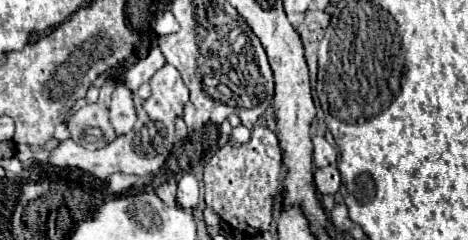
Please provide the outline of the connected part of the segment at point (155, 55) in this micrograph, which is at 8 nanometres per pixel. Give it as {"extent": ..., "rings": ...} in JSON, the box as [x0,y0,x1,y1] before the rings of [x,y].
{"extent":[124,47,164,91],"rings":[[[154,47],[150,51],[150,55],[146,59],[140,59],[136,65],[132,65],[128,71],[126,71],[126,79],[124,79],[124,85],[130,89],[130,91],[136,91],[144,81],[148,81],[162,65],[164,65],[164,55],[158,47]]]}

